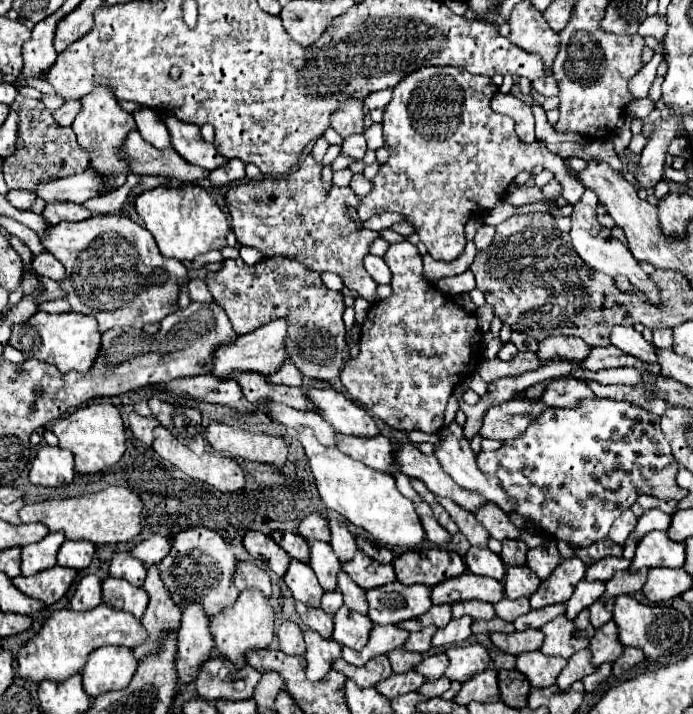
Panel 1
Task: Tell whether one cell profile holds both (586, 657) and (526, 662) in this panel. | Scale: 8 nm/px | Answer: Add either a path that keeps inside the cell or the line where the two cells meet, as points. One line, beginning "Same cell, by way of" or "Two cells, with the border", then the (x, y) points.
Two cells, with the border (556, 685), (560, 672), (566, 667), (567, 659)

